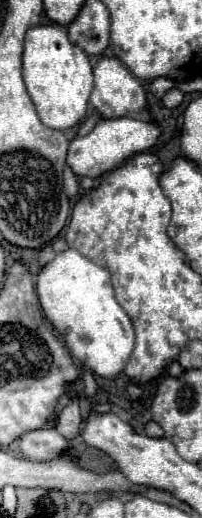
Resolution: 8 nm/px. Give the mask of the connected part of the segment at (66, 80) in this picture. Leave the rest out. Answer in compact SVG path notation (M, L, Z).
M37 25L27 31L23 51L23 81L31 101L37 107L39 119L47 127L71 129L85 117L89 95L93 91L93 69L85 51L69 41L65 27Z

